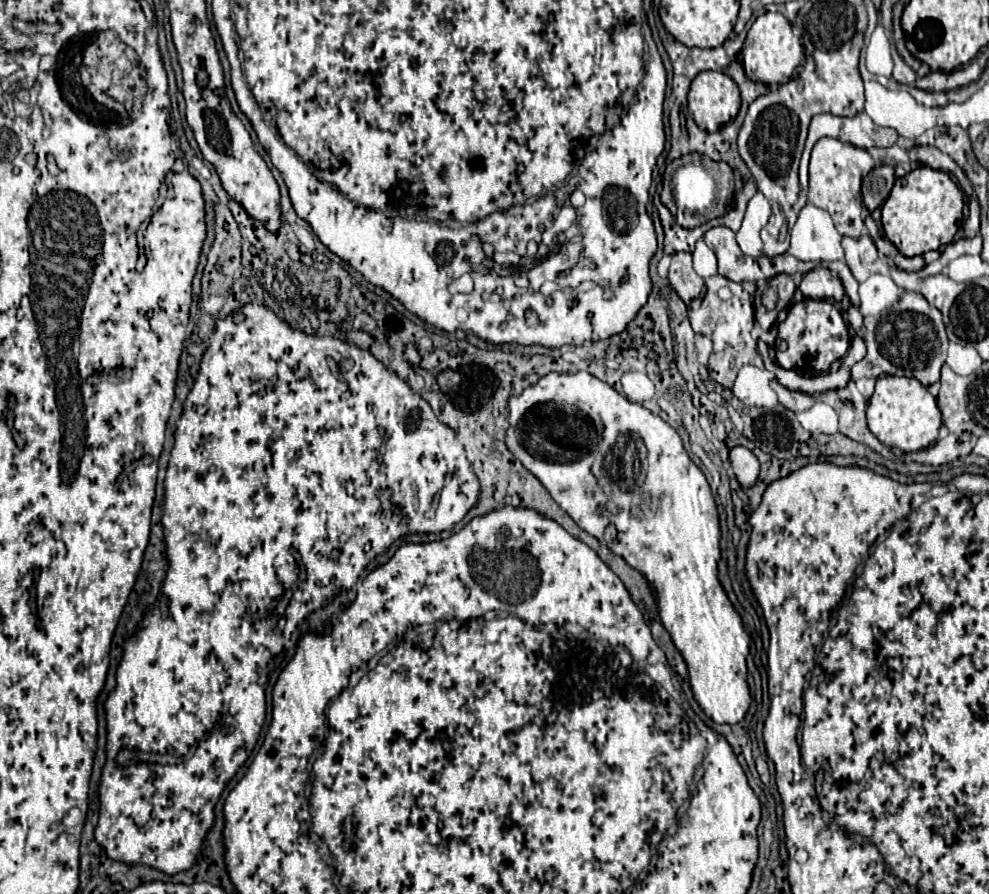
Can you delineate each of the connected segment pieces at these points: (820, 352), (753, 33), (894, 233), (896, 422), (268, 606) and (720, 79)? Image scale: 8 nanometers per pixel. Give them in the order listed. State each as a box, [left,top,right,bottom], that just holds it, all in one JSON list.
[[776,299,850,375],[742,11,804,85],[882,167,964,257],[868,375,942,453],[94,303,480,875],[688,71,740,131]]

